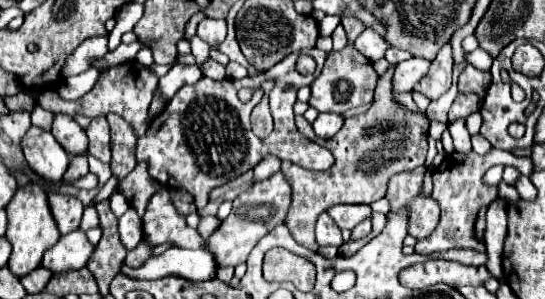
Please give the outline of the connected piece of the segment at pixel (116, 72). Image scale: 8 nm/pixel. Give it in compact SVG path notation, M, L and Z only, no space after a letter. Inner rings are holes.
M125 61L117 67L111 67L107 73L101 75L101 79L95 83L95 87L83 95L81 99L77 101L65 101L61 99L55 91L43 91L39 97L37 97L37 103L41 107L45 107L47 111L53 111L53 113L63 113L63 115L69 115L69 117L75 117L75 115L85 115L85 117L97 117L97 115L107 115L107 113L117 113L121 115L129 125L131 129L135 131L137 137L141 137L151 119L149 119L149 103L153 99L153 91L157 87L157 77L153 73L147 71L147 67L143 67L141 63L137 61Z

